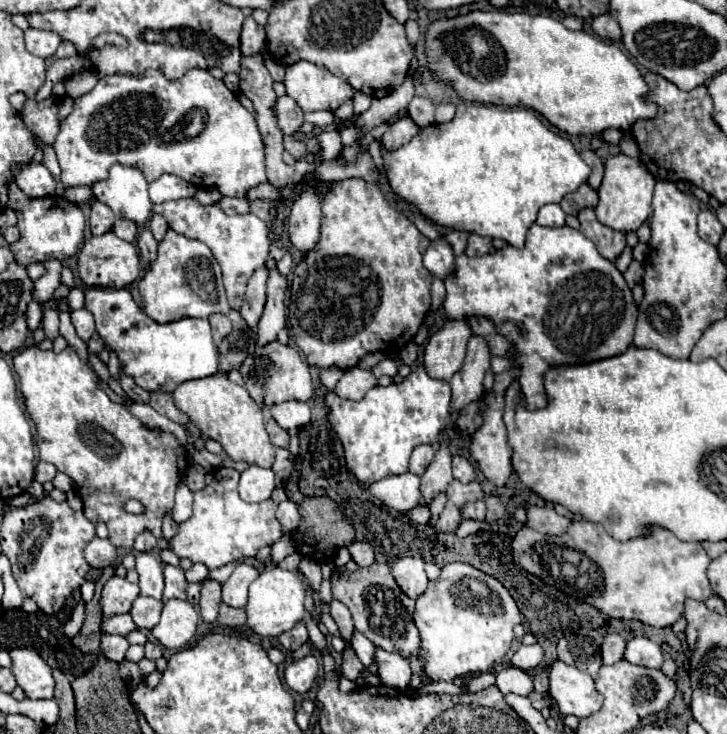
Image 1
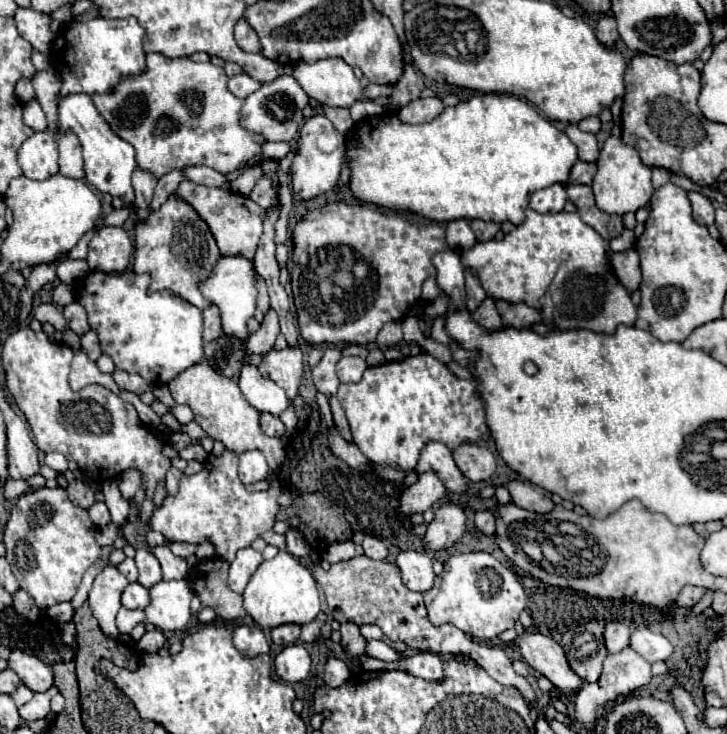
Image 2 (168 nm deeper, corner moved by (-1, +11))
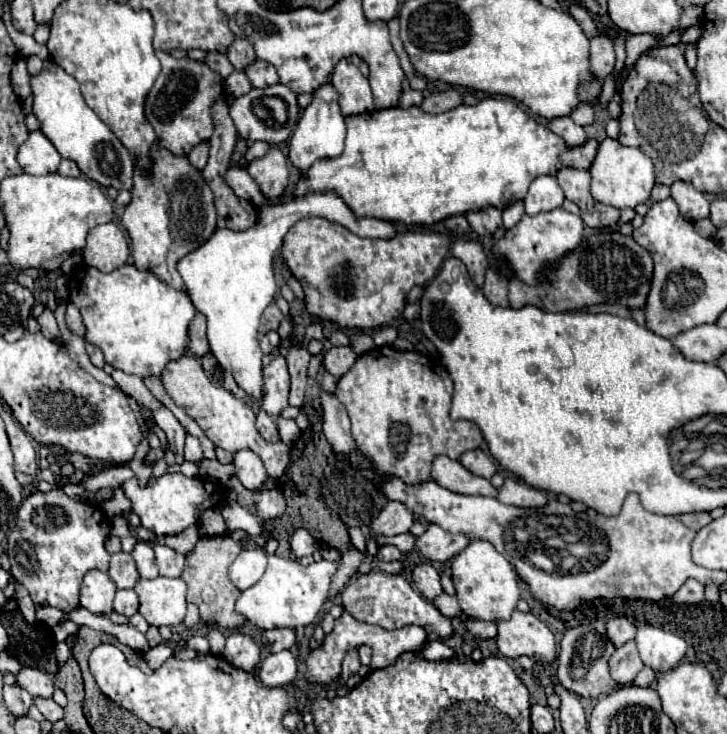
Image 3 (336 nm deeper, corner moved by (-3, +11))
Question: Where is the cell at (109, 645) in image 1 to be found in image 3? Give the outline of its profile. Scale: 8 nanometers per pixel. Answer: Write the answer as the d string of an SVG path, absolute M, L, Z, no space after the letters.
M90 570L80 586L80 606L86 610L100 614L112 612L112 600L116 594L116 586L106 572Z

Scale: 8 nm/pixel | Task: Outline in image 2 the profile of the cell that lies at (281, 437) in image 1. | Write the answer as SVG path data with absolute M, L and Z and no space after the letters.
M262 412L260 426L262 426L262 432L268 434L268 436L278 436L280 438L286 432L286 426L282 424L282 420L272 416L272 414L268 414L268 412Z

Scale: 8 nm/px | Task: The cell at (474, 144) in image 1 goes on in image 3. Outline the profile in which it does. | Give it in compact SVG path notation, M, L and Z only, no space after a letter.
M486 98L476 106L462 104L462 106L454 108L454 110L442 112L442 114L428 114L418 106L372 110L372 112L364 112L364 114L356 114L356 116L346 116L346 148L344 148L344 152L340 156L336 156L336 158L320 158L320 160L316 160L316 164L312 164L312 168L308 168L300 176L298 184L294 186L294 198L306 196L308 192L340 192L340 196L344 196L344 200L348 200L348 208L352 208L352 212L356 212L356 216L372 216L372 218L378 218L378 220L398 222L398 224L434 224L434 222L440 222L440 220L444 220L448 216L454 216L454 214L480 210L484 206L506 208L514 200L522 200L522 196L526 194L526 190L528 190L528 186L532 184L534 178L538 178L538 176L556 176L556 172L562 168L560 154L566 148L568 146L560 136L550 132L546 126L540 126L516 102L506 100L506 98Z

